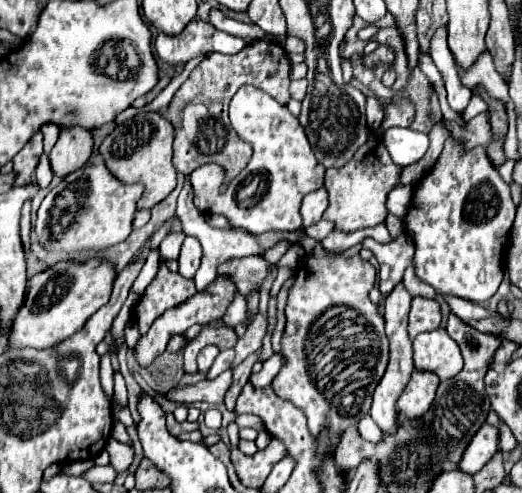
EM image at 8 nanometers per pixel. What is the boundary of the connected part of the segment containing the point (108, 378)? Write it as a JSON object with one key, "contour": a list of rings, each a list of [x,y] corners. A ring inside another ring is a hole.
{"contour":[[[104,354],[100,358],[100,380],[102,380],[102,388],[106,392],[108,398],[112,398],[112,386],[114,386],[114,370],[110,364],[110,354]]]}

